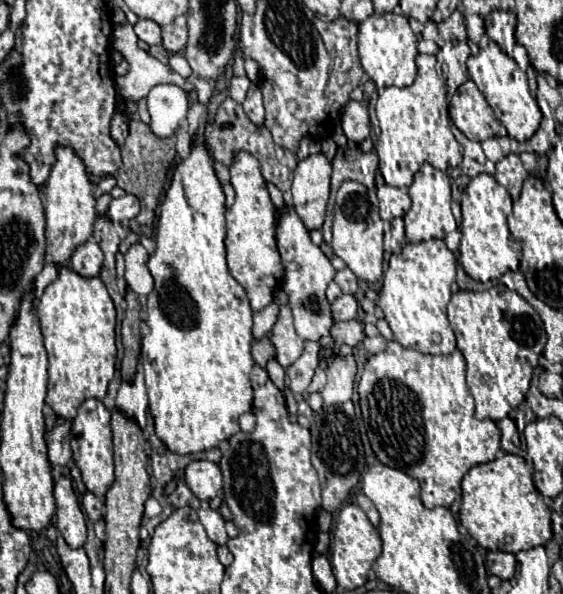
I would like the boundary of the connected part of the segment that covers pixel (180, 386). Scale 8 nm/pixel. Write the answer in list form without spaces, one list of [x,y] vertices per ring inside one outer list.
[[[194,143],[188,159],[178,163],[160,207],[156,229],[158,247],[148,261],[148,269],[154,277],[154,289],[148,293],[146,325],[150,327],[150,333],[142,339],[148,409],[154,417],[154,433],[172,453],[178,455],[218,447],[240,431],[238,417],[252,409],[252,309],[246,291],[226,267],[224,211],[224,193],[212,169],[212,157],[204,143]]]

